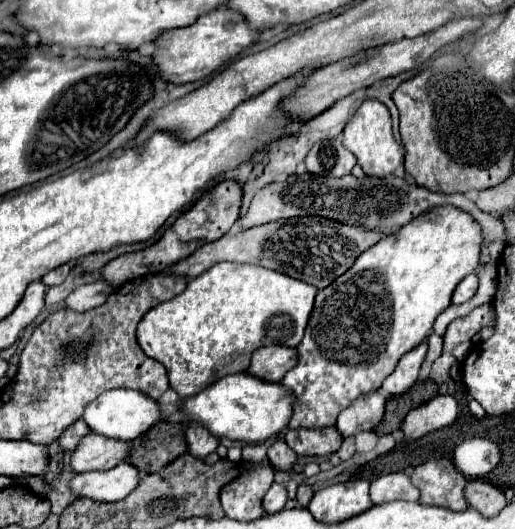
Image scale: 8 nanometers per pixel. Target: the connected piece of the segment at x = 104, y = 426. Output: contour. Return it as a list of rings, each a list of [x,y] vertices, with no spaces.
[[[117,388],[117,390],[103,392],[99,398],[95,398],[93,402],[89,402],[85,406],[85,410],[83,410],[81,420],[95,434],[101,434],[101,436],[107,436],[107,438],[113,438],[113,440],[131,442],[133,438],[137,438],[145,430],[149,430],[149,426],[153,422],[159,420],[159,406],[157,406],[155,400],[145,398],[145,394],[137,394],[135,390]]]

